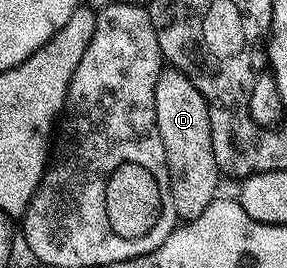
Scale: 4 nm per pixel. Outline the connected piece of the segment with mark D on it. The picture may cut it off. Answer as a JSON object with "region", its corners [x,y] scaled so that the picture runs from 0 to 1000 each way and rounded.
{"region":[[[571,254],[547,284],[540,414],[554,504],[575,537],[610,806],[638,828],[666,828],[700,806],[700,791],[714,791],[767,720],[770,653],[742,582],[728,403],[659,284],[613,254]]]}

